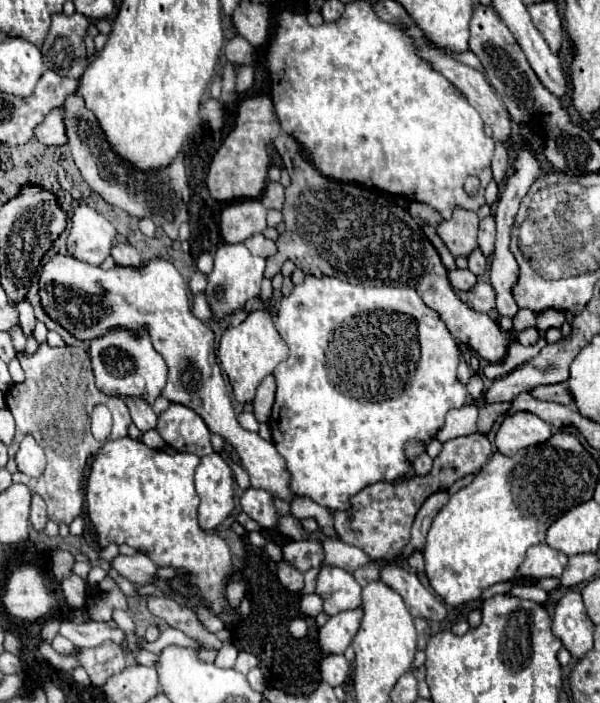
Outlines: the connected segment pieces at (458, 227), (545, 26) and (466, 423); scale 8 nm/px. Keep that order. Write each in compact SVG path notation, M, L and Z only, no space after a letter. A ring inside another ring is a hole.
M455 209L451 219L437 225L437 233L453 257L469 257L477 249L477 225L475 211Z
M543 1L543 3L533 3L527 7L533 25L541 31L545 41L549 43L553 53L561 51L563 45L563 25L561 25L561 15L557 9L555 1Z
M465 405L461 409L451 409L447 413L445 427L437 433L437 439L445 443L449 439L475 433L477 431L477 413L479 413L477 405Z

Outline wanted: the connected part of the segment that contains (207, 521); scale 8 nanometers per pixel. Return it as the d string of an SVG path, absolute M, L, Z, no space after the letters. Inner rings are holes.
M211 453L199 461L195 489L201 499L199 527L213 531L233 511L233 471L219 453Z

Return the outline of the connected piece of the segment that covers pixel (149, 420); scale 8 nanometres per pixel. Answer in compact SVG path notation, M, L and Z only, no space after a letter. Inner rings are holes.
M125 397L125 405L131 413L131 419L133 419L133 425L139 429L139 431L149 431L149 429L155 429L157 425L157 415L153 413L151 405L139 397Z

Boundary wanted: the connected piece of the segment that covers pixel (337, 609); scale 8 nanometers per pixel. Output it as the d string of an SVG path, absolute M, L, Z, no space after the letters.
M321 565L317 573L317 591L323 599L323 611L327 615L337 615L347 609L361 605L361 587L355 577L333 565Z

